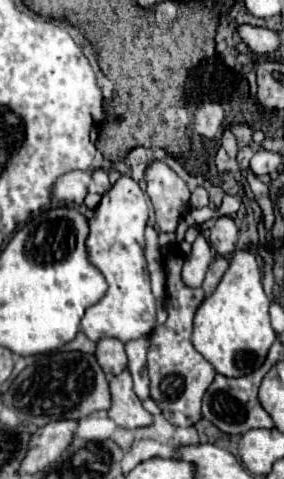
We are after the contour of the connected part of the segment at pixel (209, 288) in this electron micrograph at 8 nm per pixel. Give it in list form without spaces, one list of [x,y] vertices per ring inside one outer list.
[[[218,256],[218,258],[210,264],[208,274],[206,274],[206,278],[204,278],[204,284],[202,284],[202,290],[206,292],[206,296],[210,296],[210,294],[214,292],[214,288],[218,286],[218,282],[220,282],[220,278],[224,276],[226,270],[228,270],[228,262],[226,262],[226,258],[222,258],[222,256]]]

